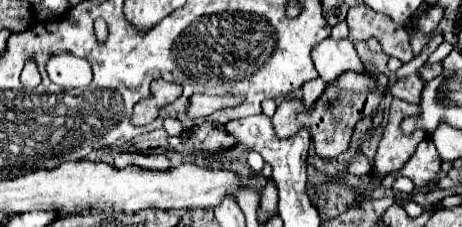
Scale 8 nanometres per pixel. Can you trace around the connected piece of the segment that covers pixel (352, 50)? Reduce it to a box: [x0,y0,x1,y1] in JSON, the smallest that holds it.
[312,39,366,83]

